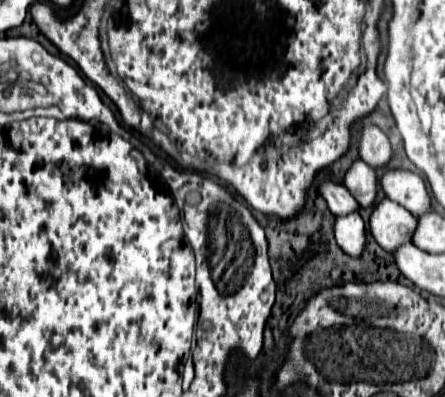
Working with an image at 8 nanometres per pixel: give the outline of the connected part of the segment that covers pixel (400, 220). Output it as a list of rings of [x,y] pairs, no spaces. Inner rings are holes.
[[[383,199],[373,209],[369,229],[375,241],[385,251],[393,251],[405,245],[405,241],[411,241],[415,225],[417,225],[417,219],[405,207],[401,207],[391,199]],[[405,229],[407,233],[403,233]]]

